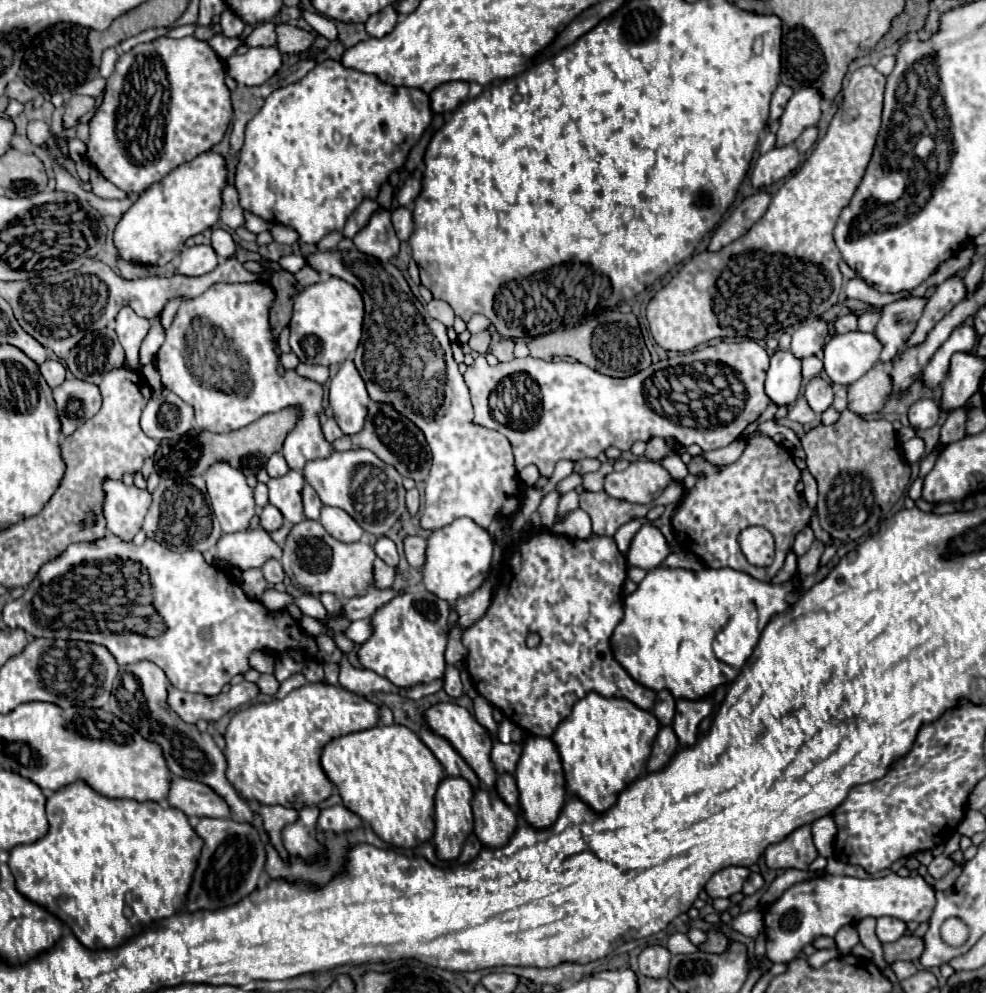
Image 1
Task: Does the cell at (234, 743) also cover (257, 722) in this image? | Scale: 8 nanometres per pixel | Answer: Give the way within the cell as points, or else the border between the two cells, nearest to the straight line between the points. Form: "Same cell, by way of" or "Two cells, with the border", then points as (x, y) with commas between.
Same cell, by way of (248, 746)

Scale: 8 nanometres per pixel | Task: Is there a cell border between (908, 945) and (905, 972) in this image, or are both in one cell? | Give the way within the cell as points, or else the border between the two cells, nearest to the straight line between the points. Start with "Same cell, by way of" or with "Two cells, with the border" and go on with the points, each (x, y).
Two cells, with the border (890, 965), (893, 962), (896, 962), (897, 960), (917, 962)

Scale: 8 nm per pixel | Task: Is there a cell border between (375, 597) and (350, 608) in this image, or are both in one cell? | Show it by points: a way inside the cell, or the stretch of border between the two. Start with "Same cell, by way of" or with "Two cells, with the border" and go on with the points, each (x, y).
Same cell, by way of (349, 606)

